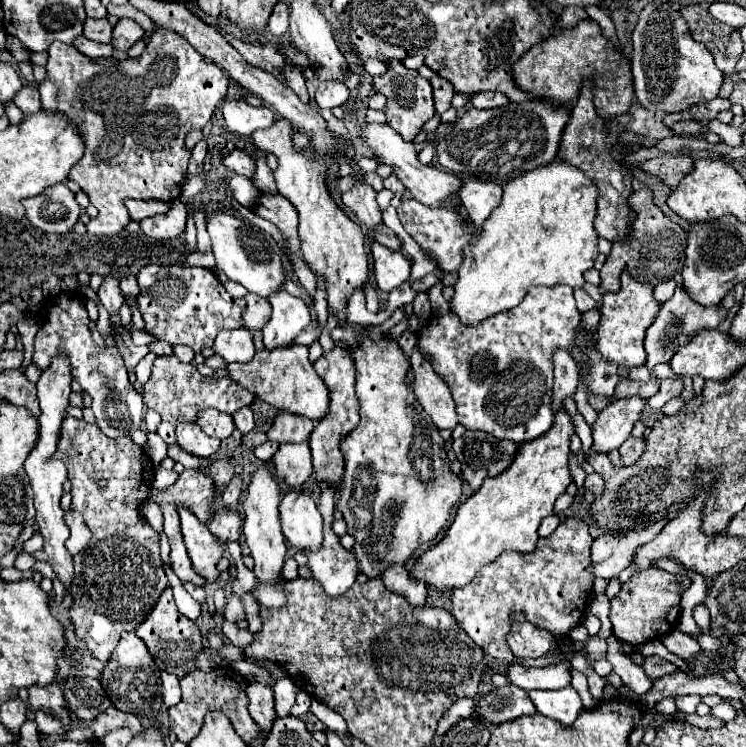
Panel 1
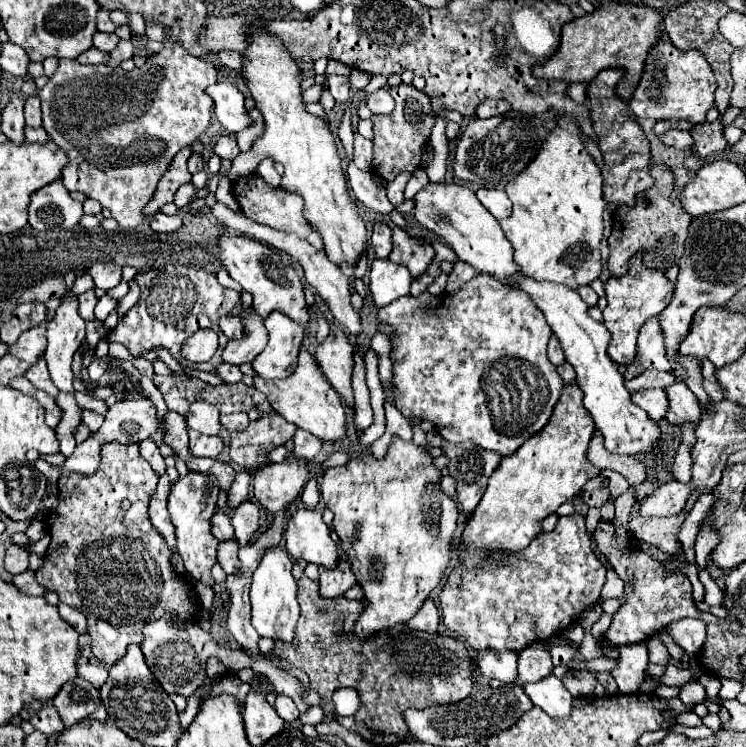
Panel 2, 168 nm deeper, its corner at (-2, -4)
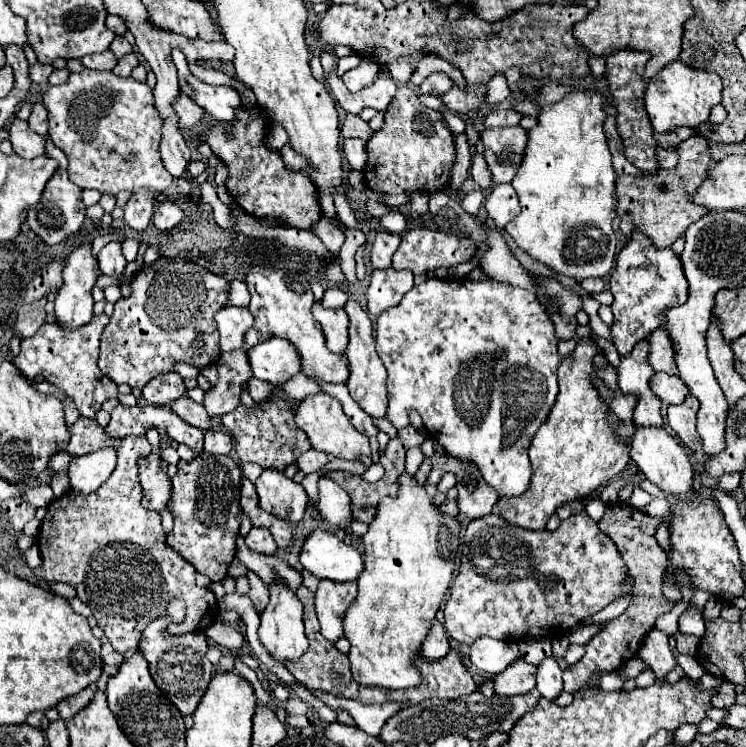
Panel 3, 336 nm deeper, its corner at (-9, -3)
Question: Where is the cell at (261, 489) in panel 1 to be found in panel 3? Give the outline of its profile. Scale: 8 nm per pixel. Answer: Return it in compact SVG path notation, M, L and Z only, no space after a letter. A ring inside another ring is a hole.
M274 580L268 586L268 590L270 590L270 602L260 614L258 636L260 636L262 644L270 650L270 654L276 660L280 660L282 664L286 660L298 660L308 650L308 638L304 634L304 616L302 616L304 606L298 600L298 596L282 580Z

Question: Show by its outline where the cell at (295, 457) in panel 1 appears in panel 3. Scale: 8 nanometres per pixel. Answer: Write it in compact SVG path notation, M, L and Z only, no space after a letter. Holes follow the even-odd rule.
M266 468L254 482L254 486L260 498L260 506L266 512L286 522L302 520L308 504L306 490L294 480L286 478L284 472L280 472L278 468Z

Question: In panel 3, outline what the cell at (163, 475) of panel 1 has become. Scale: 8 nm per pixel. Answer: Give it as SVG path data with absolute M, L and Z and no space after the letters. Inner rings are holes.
M148 454L140 466L140 482L144 488L144 506L148 510L168 510L170 500L170 478L162 472L156 454Z

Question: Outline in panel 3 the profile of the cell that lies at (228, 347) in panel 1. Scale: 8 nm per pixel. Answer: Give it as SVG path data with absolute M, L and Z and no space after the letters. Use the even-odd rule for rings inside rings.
M226 306L214 314L214 320L220 330L220 348L222 350L234 350L244 344L246 332L254 324L254 316L248 308L238 306Z

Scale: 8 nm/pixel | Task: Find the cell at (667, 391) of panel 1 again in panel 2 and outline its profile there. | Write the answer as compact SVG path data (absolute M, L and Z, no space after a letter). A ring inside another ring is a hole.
M675 383L675 385L667 387L665 391L669 397L669 411L667 411L665 419L677 427L683 427L685 423L697 425L701 419L701 409L699 409L695 395L691 395L691 391L687 391L685 383Z

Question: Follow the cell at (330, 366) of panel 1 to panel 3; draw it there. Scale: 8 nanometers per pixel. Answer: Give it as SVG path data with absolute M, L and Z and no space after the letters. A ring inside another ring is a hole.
M314 302L312 312L314 312L314 318L322 324L328 350L334 354L346 354L346 350L348 350L348 316L346 316L344 308L326 310L320 306L320 302Z

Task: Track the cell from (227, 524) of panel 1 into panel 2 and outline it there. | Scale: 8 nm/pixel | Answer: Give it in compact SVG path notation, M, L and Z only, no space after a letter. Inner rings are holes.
M235 541L219 543L217 561L221 563L221 567L225 569L227 575L239 575L241 573L241 561L237 557L237 551L239 551L239 545Z

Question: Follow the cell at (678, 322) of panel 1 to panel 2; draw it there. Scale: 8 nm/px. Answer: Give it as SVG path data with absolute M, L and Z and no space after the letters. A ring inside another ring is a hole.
M649 319L637 337L637 355L635 363L627 365L627 371L623 373L623 379L633 379L641 375L645 369L659 369L659 371L671 371L671 365L665 359L665 345L663 345L663 333L659 329L659 319Z

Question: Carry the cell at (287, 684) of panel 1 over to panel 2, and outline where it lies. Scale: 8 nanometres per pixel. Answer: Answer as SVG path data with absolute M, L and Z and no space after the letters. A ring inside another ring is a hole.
M277 695L275 711L279 713L279 717L281 717L283 721L289 721L289 723L299 719L299 709L297 709L297 705L293 703L293 699L287 697L287 695Z

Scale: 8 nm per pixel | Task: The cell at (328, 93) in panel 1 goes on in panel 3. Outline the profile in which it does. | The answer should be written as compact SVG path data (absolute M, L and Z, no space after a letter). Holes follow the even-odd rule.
M362 60L362 64L358 68L354 68L354 70L348 70L342 76L342 80L344 80L344 84L346 84L346 88L350 92L360 92L362 88L366 88L366 86L370 86L374 82L374 78L378 76L378 70L380 70L380 66L376 62Z

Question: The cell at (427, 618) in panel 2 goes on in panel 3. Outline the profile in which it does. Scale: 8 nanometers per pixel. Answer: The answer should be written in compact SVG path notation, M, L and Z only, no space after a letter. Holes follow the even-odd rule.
M436 620L436 622L432 622L430 632L428 632L426 640L422 642L424 658L428 658L428 660L436 660L436 658L442 658L448 650L450 650L450 644L448 644L446 630L444 630L444 626Z

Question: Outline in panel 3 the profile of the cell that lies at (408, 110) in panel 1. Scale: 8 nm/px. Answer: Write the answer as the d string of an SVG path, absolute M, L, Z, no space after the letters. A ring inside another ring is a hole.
M400 86L394 102L384 116L384 126L374 132L366 144L368 162L364 166L364 182L384 194L402 192L438 192L448 186L454 164L454 136L440 112L426 110L418 92L410 86Z

